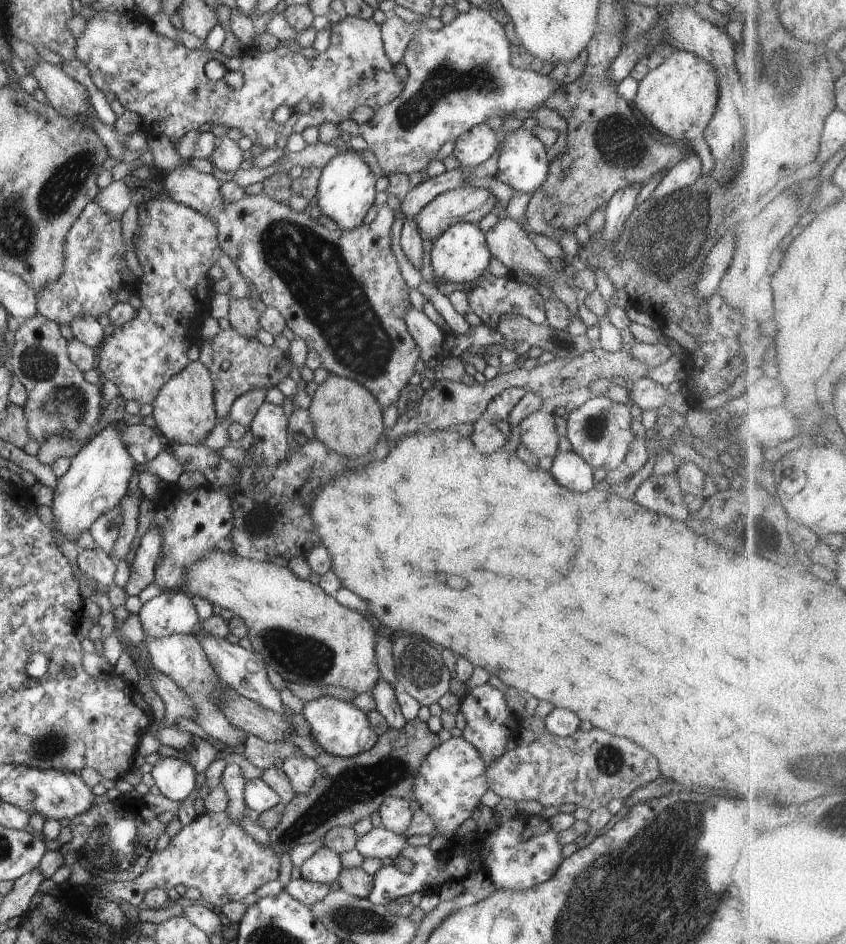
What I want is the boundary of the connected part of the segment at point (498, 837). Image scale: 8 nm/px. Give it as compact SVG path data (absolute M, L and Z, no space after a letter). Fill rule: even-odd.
M502 798L502 802L496 808L492 808L496 819L495 828L478 835L474 846L478 848L480 854L482 872L492 880L496 889L524 892L542 885L558 872L558 866L562 866L564 862L562 857L564 845L559 843L558 832L552 829L546 834L538 834L522 842L521 834L527 822L522 819L516 804L518 802L514 800Z

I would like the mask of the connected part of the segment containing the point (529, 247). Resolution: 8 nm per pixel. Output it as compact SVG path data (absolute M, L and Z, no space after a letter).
M500 219L497 224L494 224L488 232L486 232L486 246L490 250L492 257L497 258L506 268L512 273L517 270L526 270L528 274L536 277L546 279L553 282L550 289L553 296L558 298L570 310L572 318L578 318L578 304L577 297L566 282L566 276L563 272L558 272L556 267L550 264L550 259L546 258L536 245L530 240L527 232L512 219Z

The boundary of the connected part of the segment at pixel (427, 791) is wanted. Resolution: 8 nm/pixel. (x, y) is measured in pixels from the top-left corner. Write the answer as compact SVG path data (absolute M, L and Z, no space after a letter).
M450 738L436 746L420 764L418 774L414 778L414 798L420 808L430 814L434 822L433 835L444 834L453 843L458 828L472 817L472 812L481 804L481 799L488 788L484 778L485 764L478 748L460 738Z

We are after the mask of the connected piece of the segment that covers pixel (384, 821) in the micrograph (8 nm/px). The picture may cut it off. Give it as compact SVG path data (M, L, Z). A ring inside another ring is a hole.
M390 797L382 802L377 814L381 817L381 827L404 836L412 824L414 813L404 798Z

